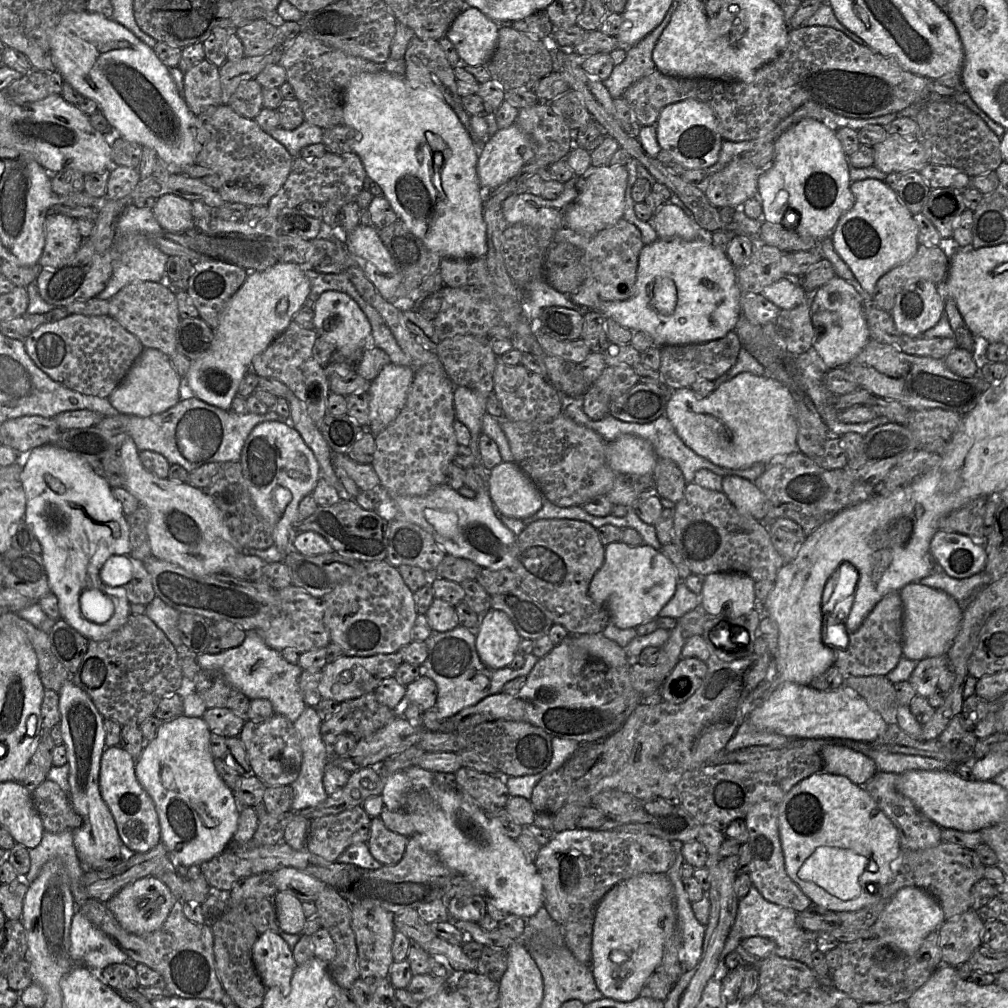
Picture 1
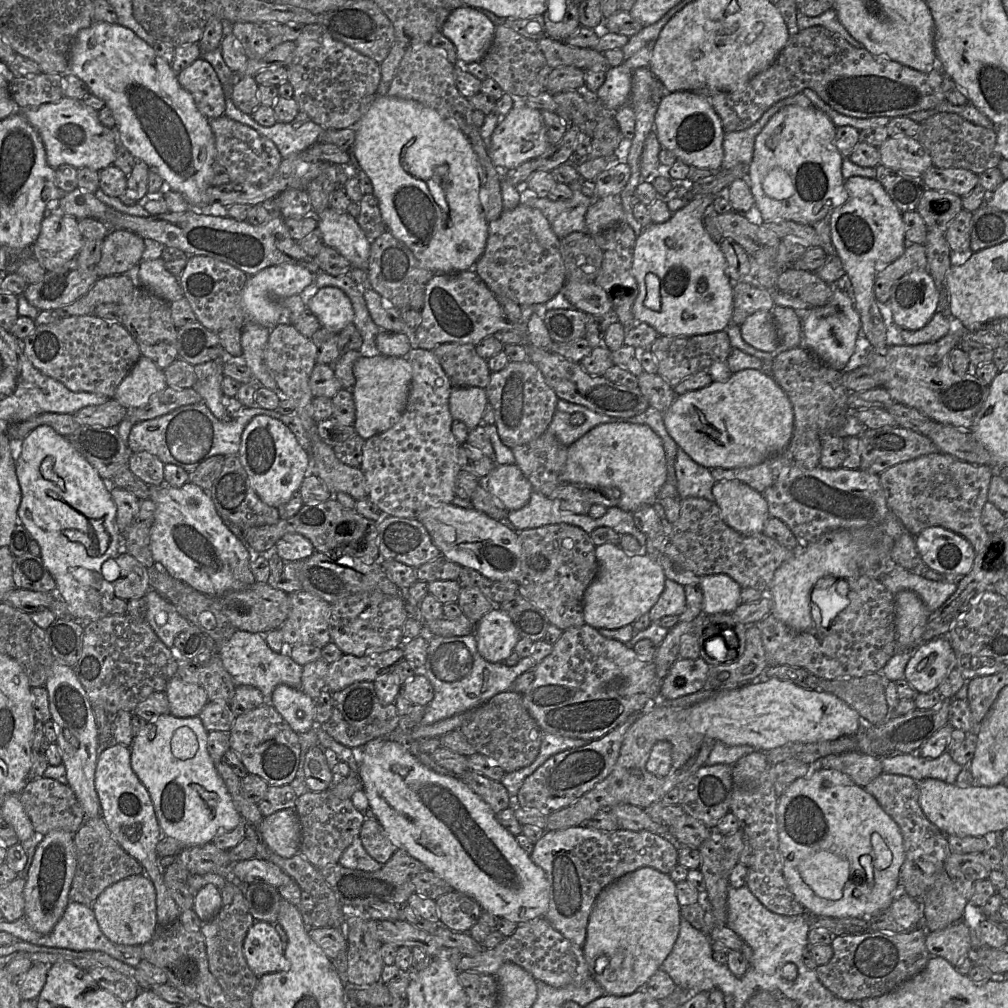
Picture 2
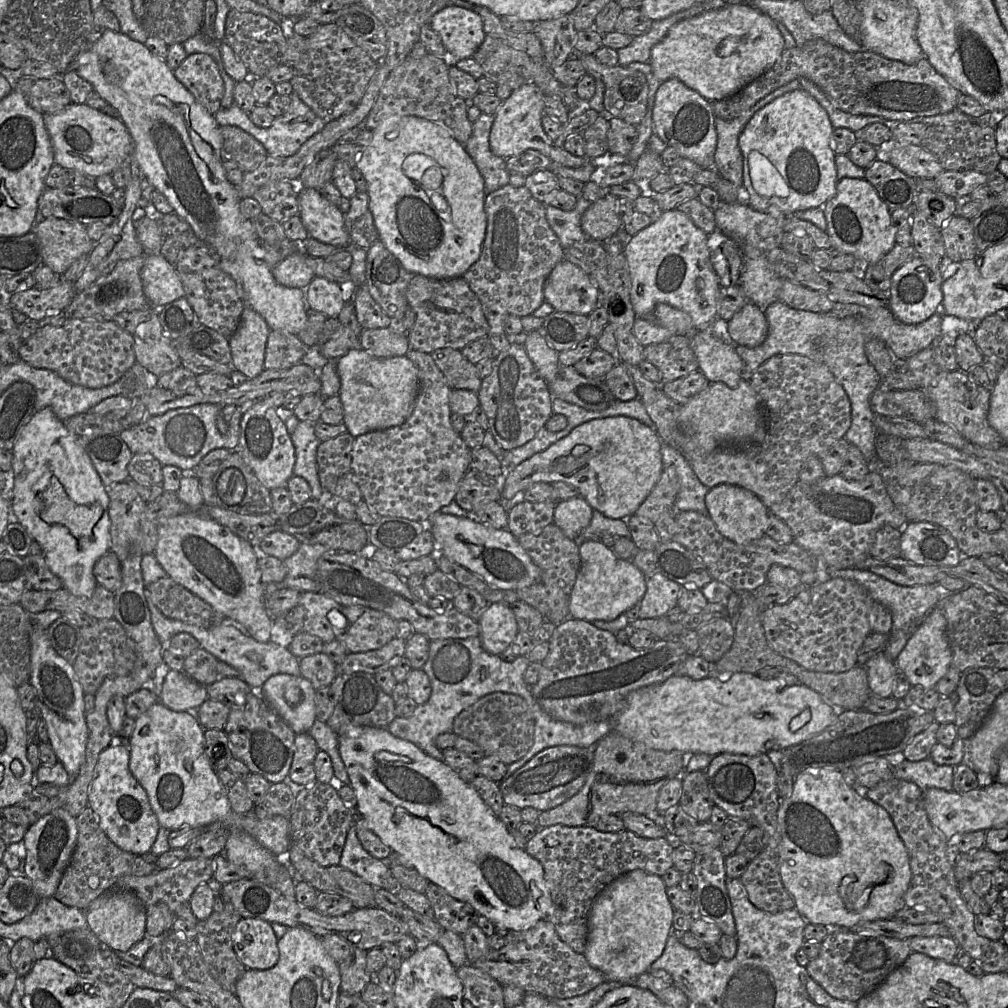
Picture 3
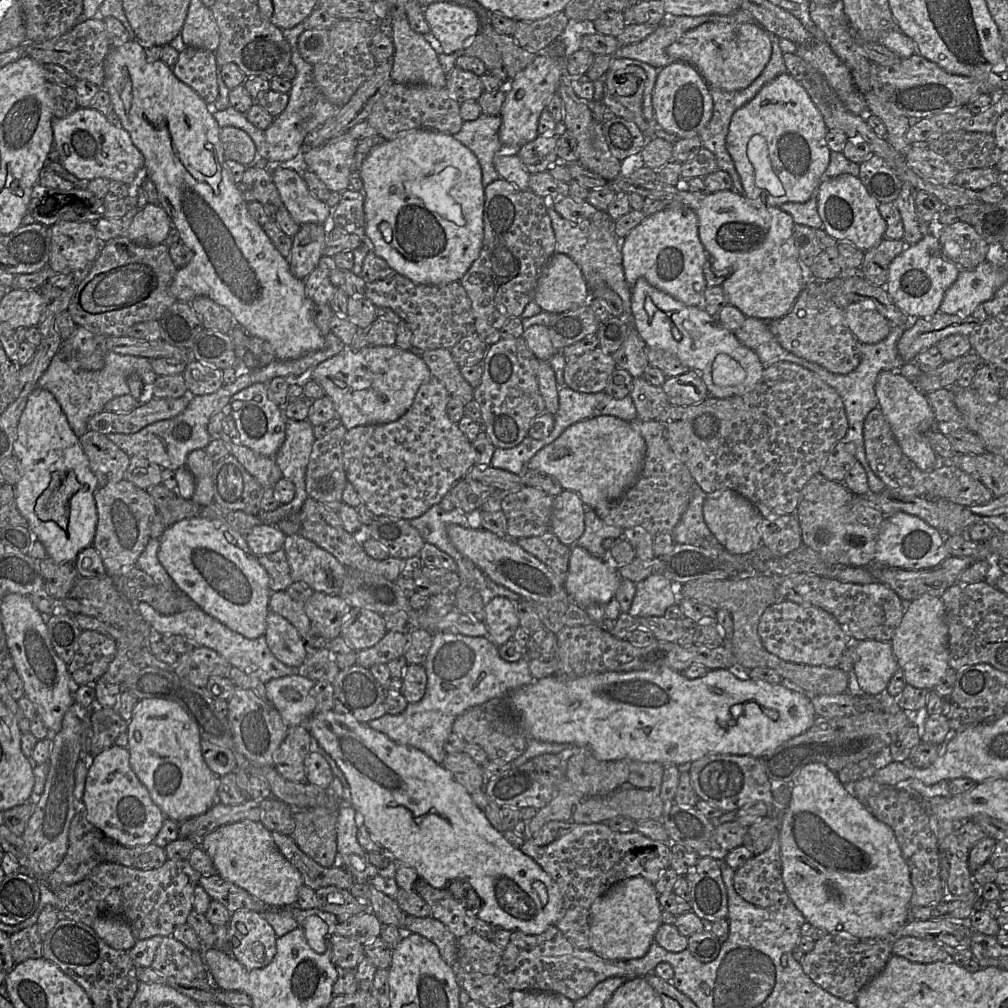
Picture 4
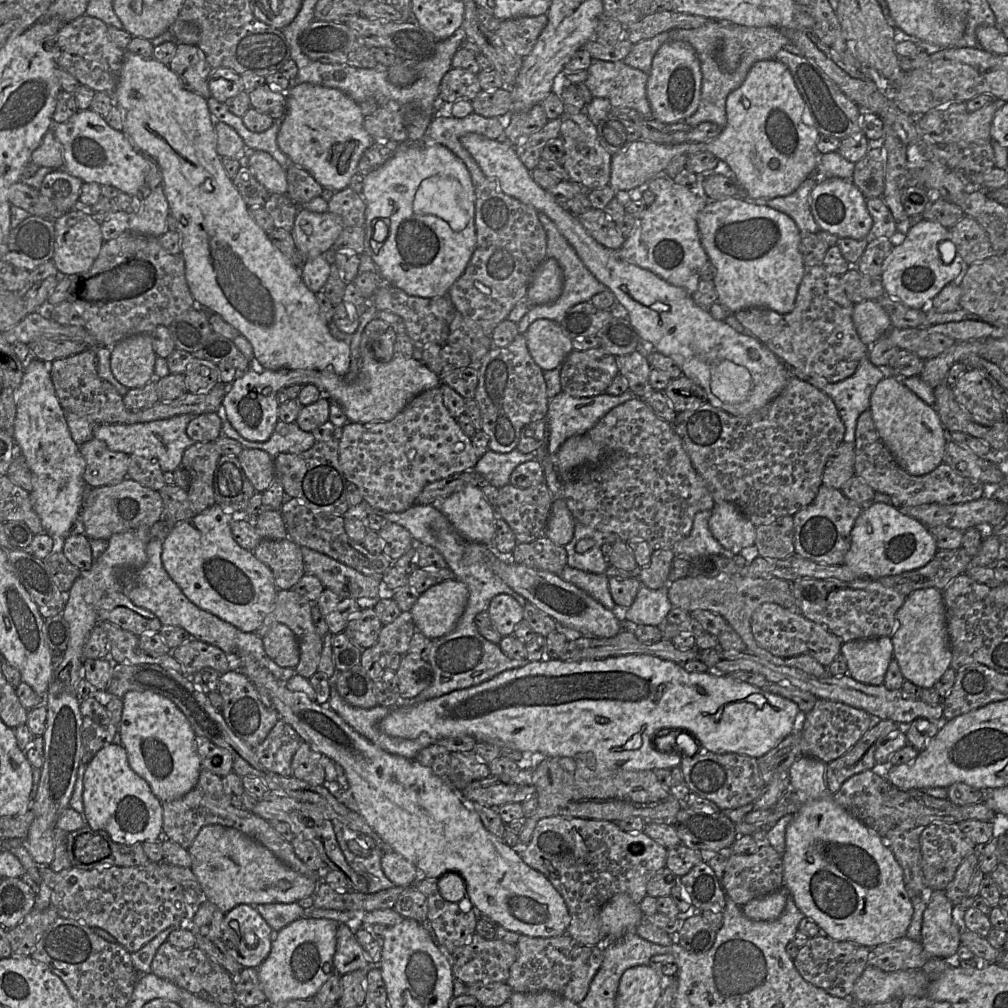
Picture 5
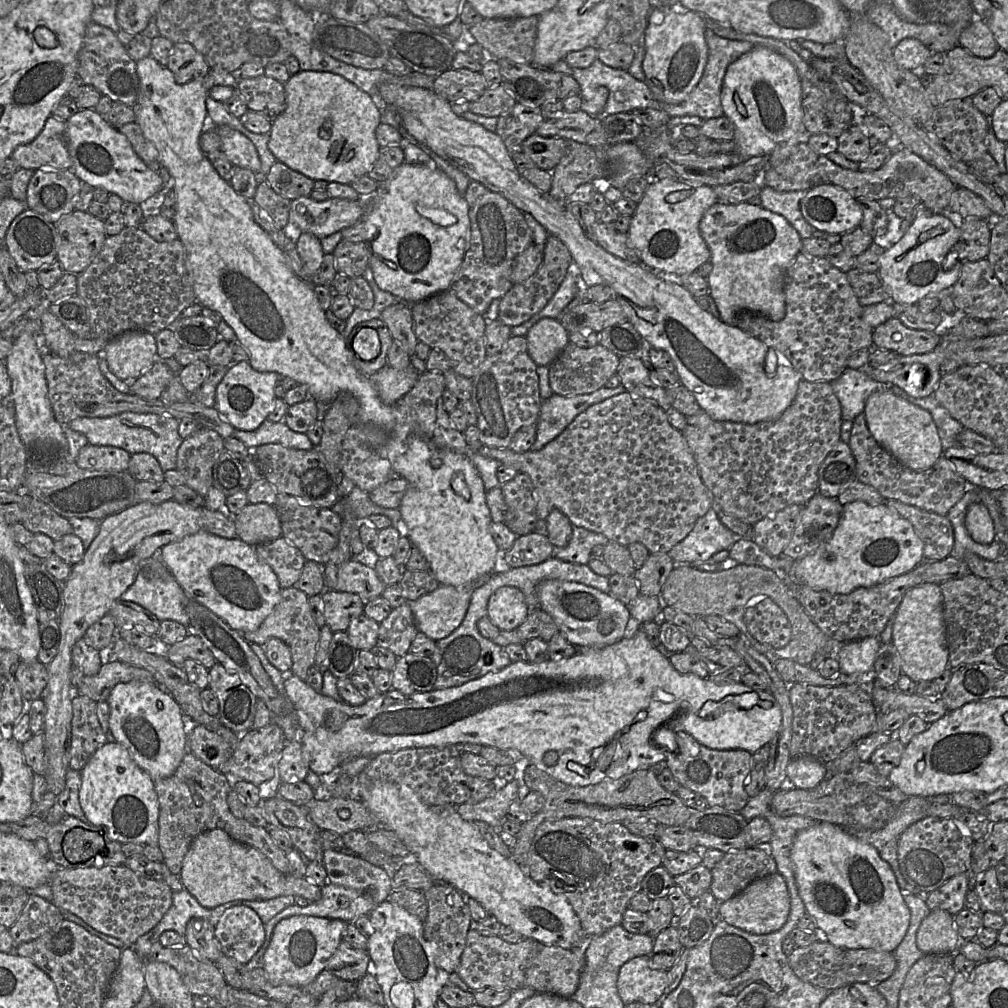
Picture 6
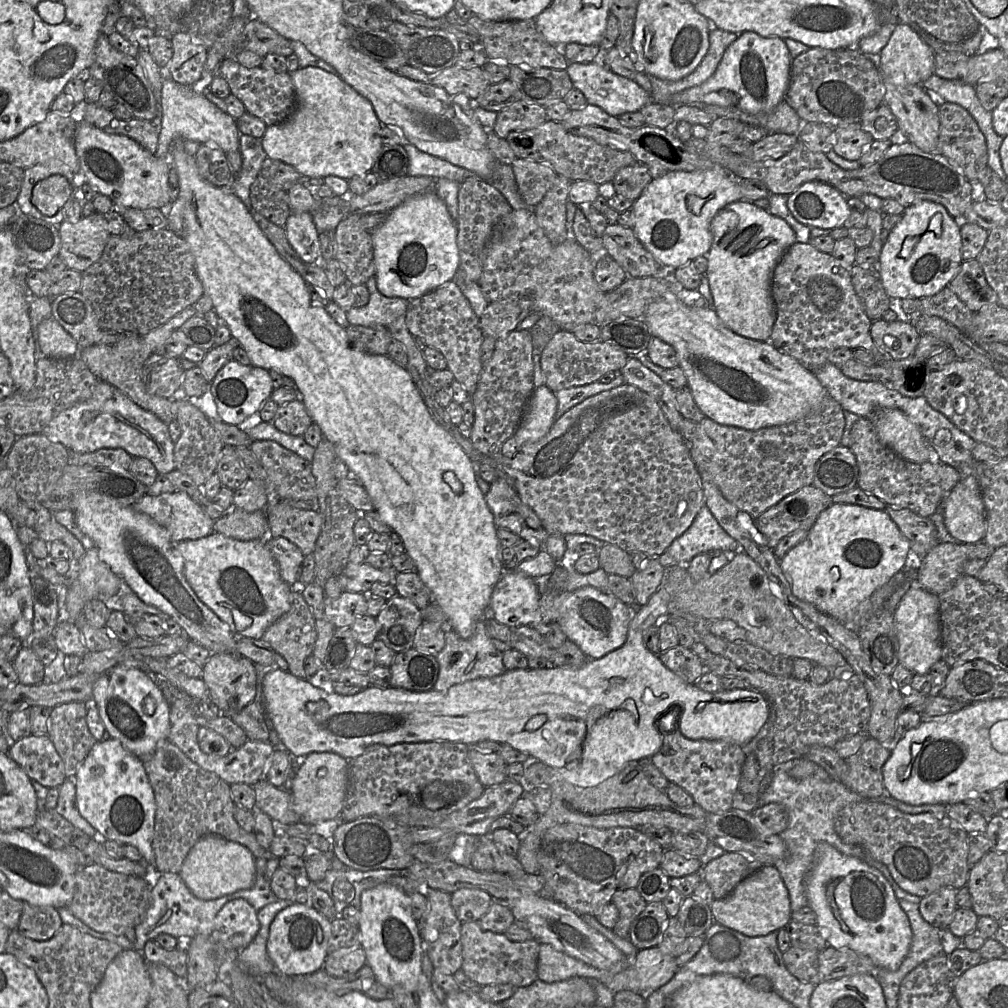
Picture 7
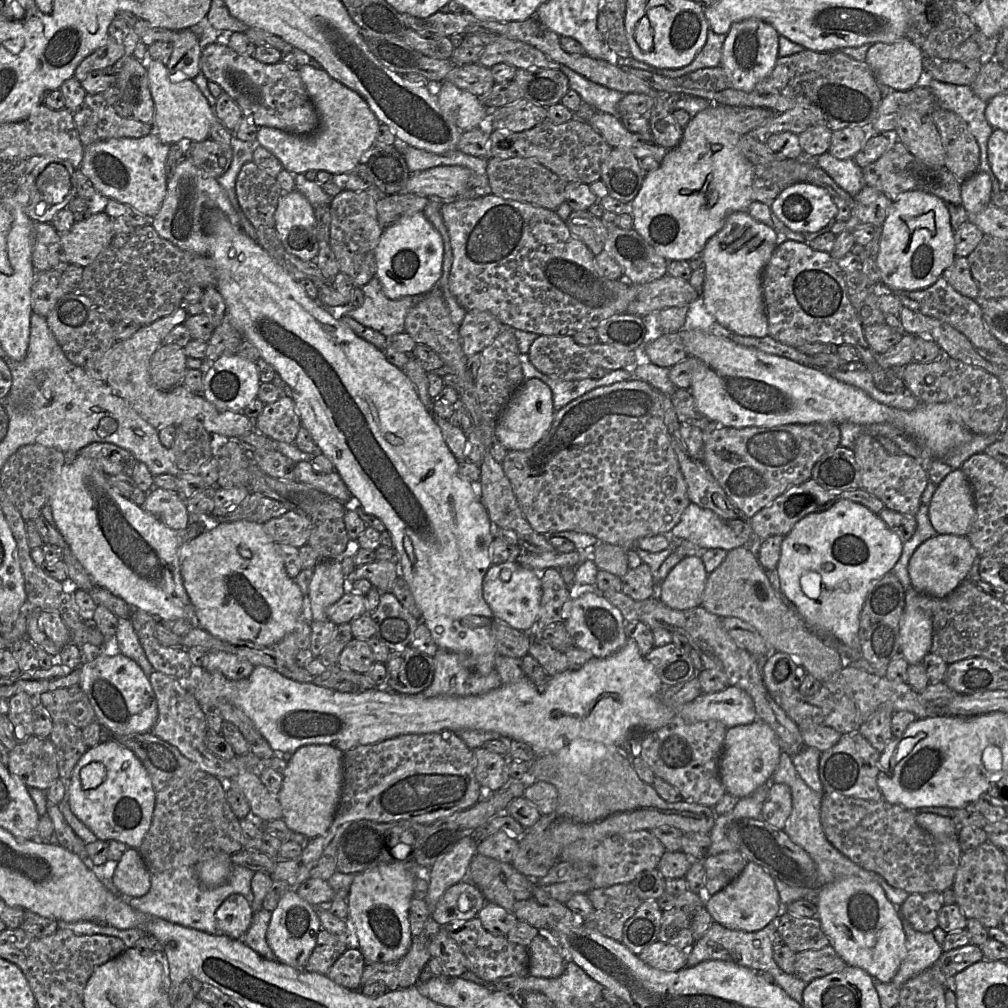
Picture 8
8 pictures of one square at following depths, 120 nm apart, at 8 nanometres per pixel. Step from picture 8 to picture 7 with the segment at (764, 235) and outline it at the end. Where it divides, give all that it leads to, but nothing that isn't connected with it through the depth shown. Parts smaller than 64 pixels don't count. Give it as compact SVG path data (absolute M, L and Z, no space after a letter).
M745 200L732 202L719 210L710 227L713 241L706 255L708 267L705 275L713 298L713 309L723 324L734 333L766 342L771 336L776 319L771 291L773 271L787 249L796 243L796 234L782 218Z

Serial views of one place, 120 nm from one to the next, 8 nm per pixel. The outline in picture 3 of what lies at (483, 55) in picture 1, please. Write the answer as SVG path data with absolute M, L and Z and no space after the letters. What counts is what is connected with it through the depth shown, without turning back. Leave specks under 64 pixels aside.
M454 5L437 12L429 25L440 36L454 63L472 58L486 36L479 14Z

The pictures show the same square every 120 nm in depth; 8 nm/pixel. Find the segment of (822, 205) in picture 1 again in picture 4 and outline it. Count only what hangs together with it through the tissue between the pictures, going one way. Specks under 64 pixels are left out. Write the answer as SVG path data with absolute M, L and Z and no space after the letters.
M788 72L778 75L775 79L763 86L751 101L735 111L731 118L726 137L726 148L741 179L744 197L757 205L772 207L779 207L785 202L802 203L808 201L814 189L818 188L819 184L824 179L824 173L829 165L831 150L826 142L827 132L828 129L821 112L813 103L806 90Z

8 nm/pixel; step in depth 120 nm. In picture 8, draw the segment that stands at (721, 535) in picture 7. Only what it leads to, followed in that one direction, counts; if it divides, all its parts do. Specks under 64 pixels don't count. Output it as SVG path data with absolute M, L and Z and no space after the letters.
M692 502L671 534L692 542L700 549L721 548L729 551L751 541L749 537L740 537L715 512Z

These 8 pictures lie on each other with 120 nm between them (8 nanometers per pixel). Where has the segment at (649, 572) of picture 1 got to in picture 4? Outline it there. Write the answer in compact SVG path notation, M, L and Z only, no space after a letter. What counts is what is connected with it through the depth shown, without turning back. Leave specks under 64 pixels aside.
M571 547L564 583L571 602L583 608L591 603L606 604L615 596L620 580L613 562L603 561L582 547Z

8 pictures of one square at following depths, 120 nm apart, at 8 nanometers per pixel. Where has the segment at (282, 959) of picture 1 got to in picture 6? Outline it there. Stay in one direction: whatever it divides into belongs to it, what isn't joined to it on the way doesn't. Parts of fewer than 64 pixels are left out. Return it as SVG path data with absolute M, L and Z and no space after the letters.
M245 905L227 908L215 926L223 954L245 965L265 941L265 924Z

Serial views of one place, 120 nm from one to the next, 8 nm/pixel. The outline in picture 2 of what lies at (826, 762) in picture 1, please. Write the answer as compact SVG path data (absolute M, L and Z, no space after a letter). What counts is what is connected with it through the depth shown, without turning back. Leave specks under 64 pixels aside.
M860 752L827 755L820 759L821 769L834 769L848 775L860 787L867 786L883 773L880 757Z

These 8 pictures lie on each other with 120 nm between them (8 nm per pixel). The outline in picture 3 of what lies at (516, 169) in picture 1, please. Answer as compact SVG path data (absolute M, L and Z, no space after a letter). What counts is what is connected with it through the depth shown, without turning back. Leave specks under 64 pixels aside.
M526 83L512 91L511 95L502 102L494 115L494 123L490 132L490 148L492 152L507 159L525 150L535 149L549 157L553 166L579 167L589 162L592 158L575 156L569 153L546 134L542 125L544 96L545 94L534 83Z

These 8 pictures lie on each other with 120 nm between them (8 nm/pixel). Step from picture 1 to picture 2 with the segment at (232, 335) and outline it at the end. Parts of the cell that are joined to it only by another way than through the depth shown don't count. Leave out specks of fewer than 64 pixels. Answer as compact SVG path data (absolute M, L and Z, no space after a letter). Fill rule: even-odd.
M282 263L268 266L254 275L248 276L242 293L242 306L246 320L272 329L281 323L290 322L290 311L283 305L283 299L300 294L313 281L313 273L307 268ZM221 358L194 365L196 370L196 382L193 388L200 394L203 402L211 410L212 414L220 420L231 421L233 418L226 414L225 395L221 384L224 378L224 360Z

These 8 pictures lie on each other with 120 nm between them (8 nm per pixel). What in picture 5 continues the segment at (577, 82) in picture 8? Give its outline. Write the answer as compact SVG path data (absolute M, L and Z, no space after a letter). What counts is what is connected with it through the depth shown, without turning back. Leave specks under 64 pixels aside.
M594 60L587 72L588 77L584 83L593 99L586 104L584 111L596 124L609 115L612 107L629 107L640 112L646 119L655 119L647 98L648 74L626 65L623 61L604 60Z

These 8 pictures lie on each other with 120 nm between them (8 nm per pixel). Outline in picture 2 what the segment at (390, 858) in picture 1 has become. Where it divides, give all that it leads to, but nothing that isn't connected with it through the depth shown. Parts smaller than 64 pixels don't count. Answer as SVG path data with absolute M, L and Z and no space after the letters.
M365 812L366 818L360 830L360 839L367 853L376 861L385 864L398 849L389 839L377 819Z

